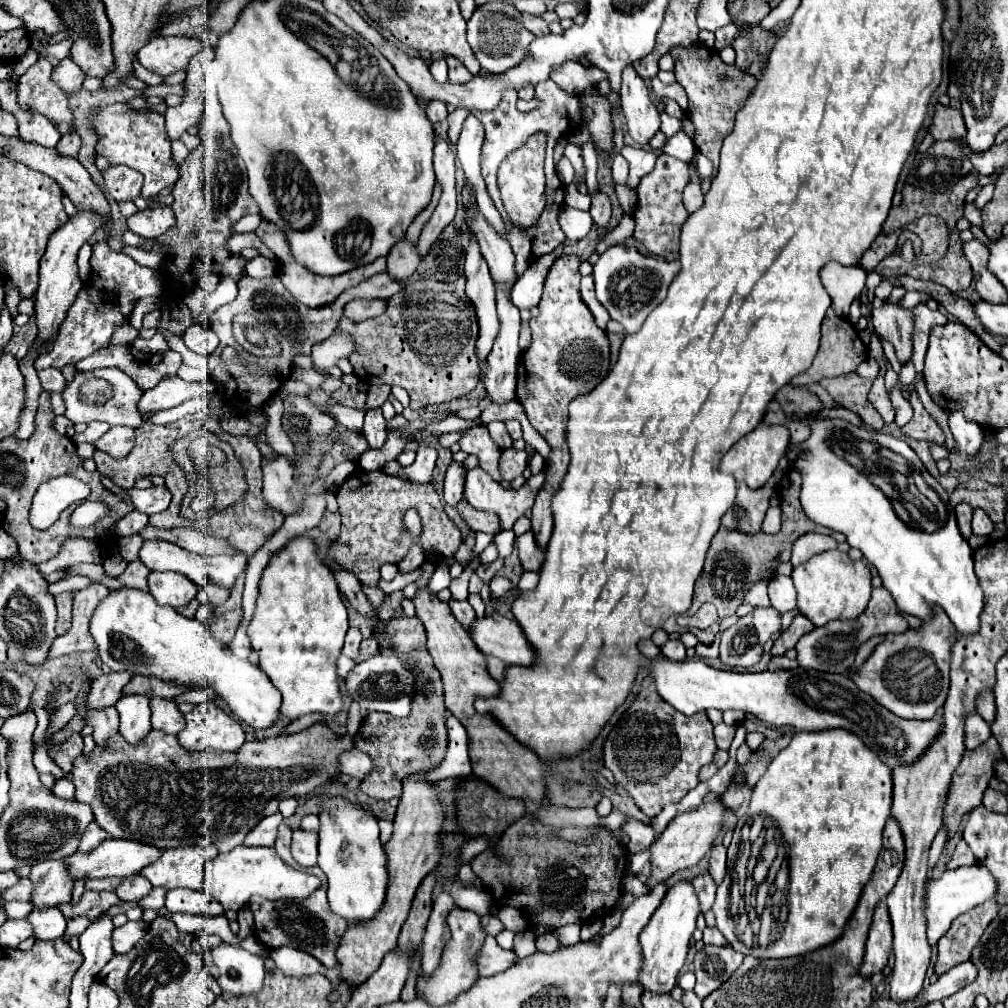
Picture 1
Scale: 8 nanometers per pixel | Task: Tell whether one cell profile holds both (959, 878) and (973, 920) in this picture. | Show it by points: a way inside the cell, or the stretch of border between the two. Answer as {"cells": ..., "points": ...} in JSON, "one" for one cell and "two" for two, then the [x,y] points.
{"cells":"two","points":[[940,940],[949,931],[956,917],[995,898]]}

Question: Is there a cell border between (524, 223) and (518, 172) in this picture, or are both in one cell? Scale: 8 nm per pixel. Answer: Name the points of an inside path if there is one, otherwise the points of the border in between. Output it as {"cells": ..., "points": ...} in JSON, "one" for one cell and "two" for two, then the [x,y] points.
{"cells":"one","points":[[519,198]]}

